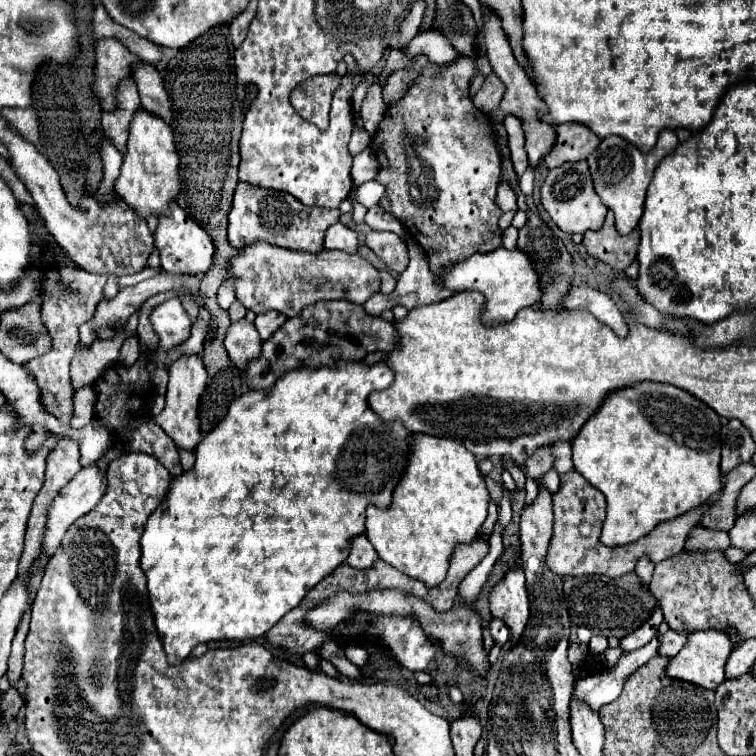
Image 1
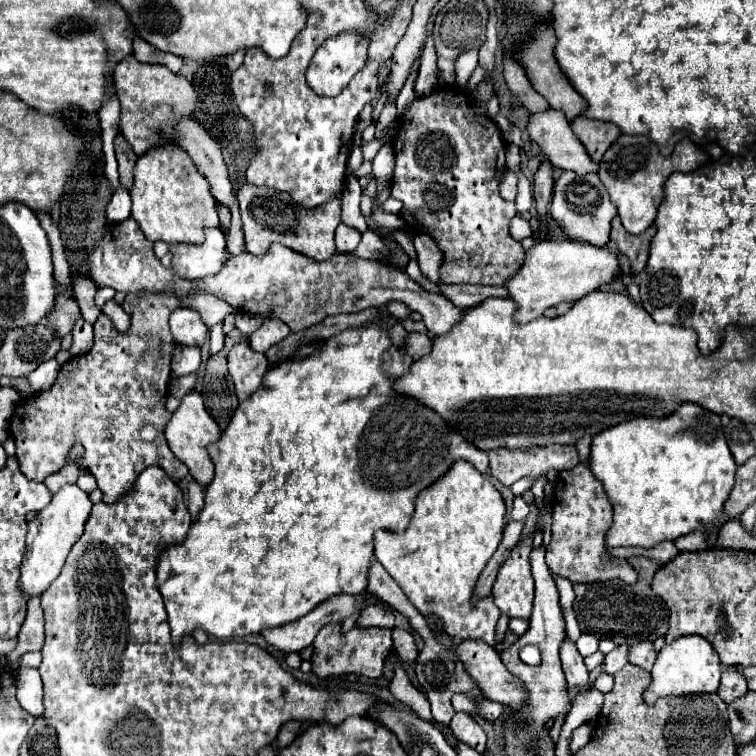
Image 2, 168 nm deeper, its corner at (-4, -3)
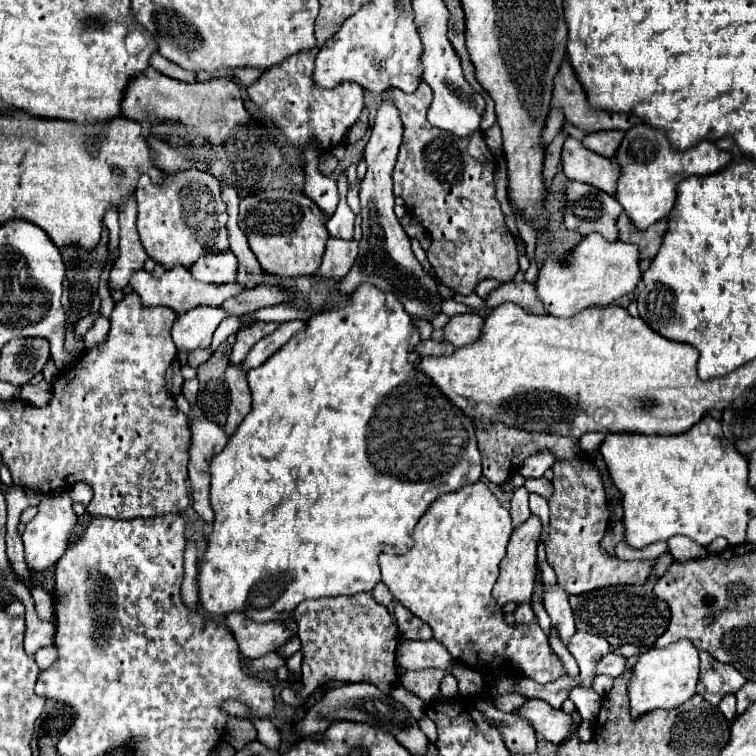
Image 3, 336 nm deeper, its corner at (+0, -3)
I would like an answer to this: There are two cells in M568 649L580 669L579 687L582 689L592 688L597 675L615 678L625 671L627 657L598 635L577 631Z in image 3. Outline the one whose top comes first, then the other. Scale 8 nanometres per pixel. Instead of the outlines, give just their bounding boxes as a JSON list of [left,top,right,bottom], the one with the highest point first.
[[569,631,612,689],[596,648,626,678]]

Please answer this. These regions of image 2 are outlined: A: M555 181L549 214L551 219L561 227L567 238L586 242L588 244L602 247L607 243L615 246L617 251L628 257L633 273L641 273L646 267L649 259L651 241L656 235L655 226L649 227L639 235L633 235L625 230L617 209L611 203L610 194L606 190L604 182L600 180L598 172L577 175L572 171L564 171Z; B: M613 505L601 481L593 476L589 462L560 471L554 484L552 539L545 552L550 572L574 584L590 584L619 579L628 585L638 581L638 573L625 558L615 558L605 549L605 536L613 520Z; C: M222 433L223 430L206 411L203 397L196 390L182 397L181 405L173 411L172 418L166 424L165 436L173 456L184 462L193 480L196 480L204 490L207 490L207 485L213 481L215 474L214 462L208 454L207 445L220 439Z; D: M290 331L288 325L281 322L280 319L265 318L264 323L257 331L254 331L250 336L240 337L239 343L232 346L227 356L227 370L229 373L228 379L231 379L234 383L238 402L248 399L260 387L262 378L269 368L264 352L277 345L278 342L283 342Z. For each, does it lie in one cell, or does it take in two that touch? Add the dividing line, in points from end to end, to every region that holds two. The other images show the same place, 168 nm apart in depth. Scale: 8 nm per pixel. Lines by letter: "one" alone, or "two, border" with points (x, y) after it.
A: two, border (616, 216), (610, 222), (610, 242)
B: one
C: one
D: two, border (247, 336), (247, 343), (254, 350), (263, 353)

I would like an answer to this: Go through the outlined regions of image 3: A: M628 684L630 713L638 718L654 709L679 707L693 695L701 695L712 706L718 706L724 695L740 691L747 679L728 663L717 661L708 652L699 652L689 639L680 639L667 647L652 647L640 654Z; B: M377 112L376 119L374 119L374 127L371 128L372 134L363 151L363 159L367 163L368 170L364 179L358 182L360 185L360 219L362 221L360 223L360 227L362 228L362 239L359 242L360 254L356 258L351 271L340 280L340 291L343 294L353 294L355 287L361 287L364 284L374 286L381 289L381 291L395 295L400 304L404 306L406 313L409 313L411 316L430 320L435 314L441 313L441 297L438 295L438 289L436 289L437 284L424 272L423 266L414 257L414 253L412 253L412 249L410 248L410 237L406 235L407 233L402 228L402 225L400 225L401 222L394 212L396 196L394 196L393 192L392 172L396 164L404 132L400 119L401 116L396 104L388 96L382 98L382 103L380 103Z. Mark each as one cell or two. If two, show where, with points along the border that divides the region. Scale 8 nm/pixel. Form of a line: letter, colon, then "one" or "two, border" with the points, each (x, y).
A: two, border (699, 652), (699, 678), (695, 689), (697, 693)
B: one

